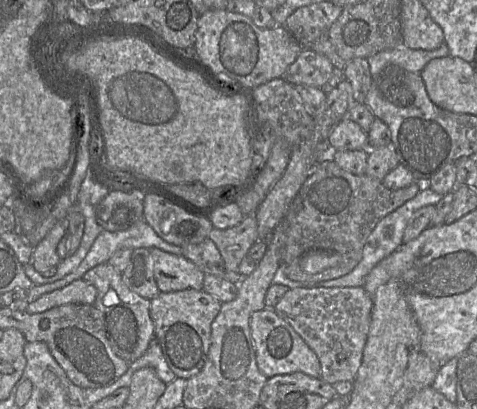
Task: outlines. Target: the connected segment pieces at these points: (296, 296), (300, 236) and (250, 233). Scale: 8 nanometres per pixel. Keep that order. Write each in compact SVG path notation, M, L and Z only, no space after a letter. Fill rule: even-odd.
M361 286L297 287L289 288L274 310L315 352L321 366L320 378L333 385L354 381L362 362L372 307L372 297Z
M334 160L316 164L286 214L288 228L279 267L289 279L303 283L318 283L349 273L361 261L364 244L377 223L419 191L420 185L416 182L401 189L388 189L382 180L366 174L352 174L340 168ZM313 249L336 252L342 260L335 267L315 274L307 273L300 267L300 258Z
M246 215L237 225L218 229L213 228L208 236L217 246L226 267L239 272L239 265L247 255L250 247L259 240L255 215Z

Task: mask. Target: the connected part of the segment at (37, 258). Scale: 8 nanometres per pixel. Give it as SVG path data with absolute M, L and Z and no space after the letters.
M67 219L58 221L32 252L31 264L40 274L48 267L58 266L61 259L57 253L60 240L67 233Z

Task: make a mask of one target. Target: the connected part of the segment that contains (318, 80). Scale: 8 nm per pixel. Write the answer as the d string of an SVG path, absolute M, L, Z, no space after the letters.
M303 47L283 78L293 85L321 88L333 75L334 65L328 57Z

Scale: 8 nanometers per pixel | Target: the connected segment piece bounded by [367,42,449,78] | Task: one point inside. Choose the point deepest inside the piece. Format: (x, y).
(413, 60)

